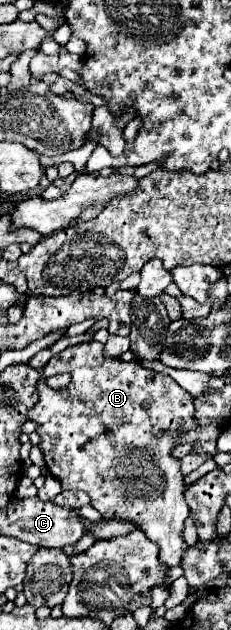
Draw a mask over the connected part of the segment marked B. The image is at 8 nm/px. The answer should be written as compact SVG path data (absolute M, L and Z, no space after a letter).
M97 341L79 343L67 347L43 367L43 377L71 373L71 383L61 389L49 389L43 381L37 385L39 401L29 411L29 419L41 423L41 451L47 469L53 477L61 481L63 489L81 489L91 497L91 505L107 519L129 519L137 523L143 533L159 545L161 561L167 567L179 565L185 551L183 523L189 515L189 505L185 503L185 481L181 473L181 461L171 455L177 445L177 433L191 431L197 427L193 419L193 397L181 389L169 375L145 369L139 363L125 363L117 357L105 357L103 345Z

